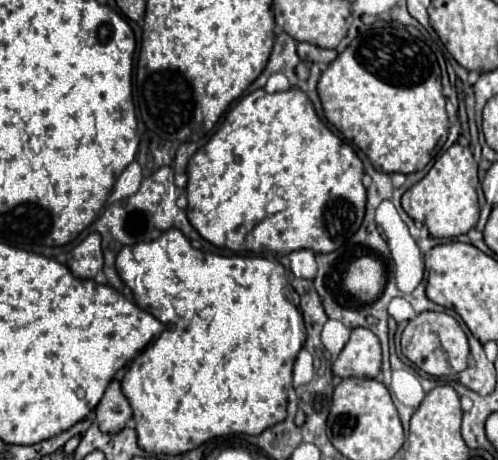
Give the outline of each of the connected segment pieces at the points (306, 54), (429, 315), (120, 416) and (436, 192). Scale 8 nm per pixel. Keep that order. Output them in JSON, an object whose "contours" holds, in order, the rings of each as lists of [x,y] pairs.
{"contours":[[[[298,42],[296,46],[300,58],[304,58],[304,62],[326,62],[330,64],[338,54],[336,50],[324,50],[324,48],[318,48],[314,44],[308,44],[308,42]]],[[[422,312],[402,332],[402,354],[430,376],[448,376],[468,366],[468,340],[458,320],[444,312]]],[[[112,380],[110,386],[106,388],[100,404],[96,406],[96,422],[102,432],[114,434],[126,426],[130,416],[132,416],[132,410],[130,410],[126,396],[120,390],[120,382]]],[[[452,144],[430,168],[430,172],[402,196],[404,212],[422,222],[434,238],[456,238],[472,230],[480,218],[477,188],[480,187],[478,163],[470,148]]]]}

